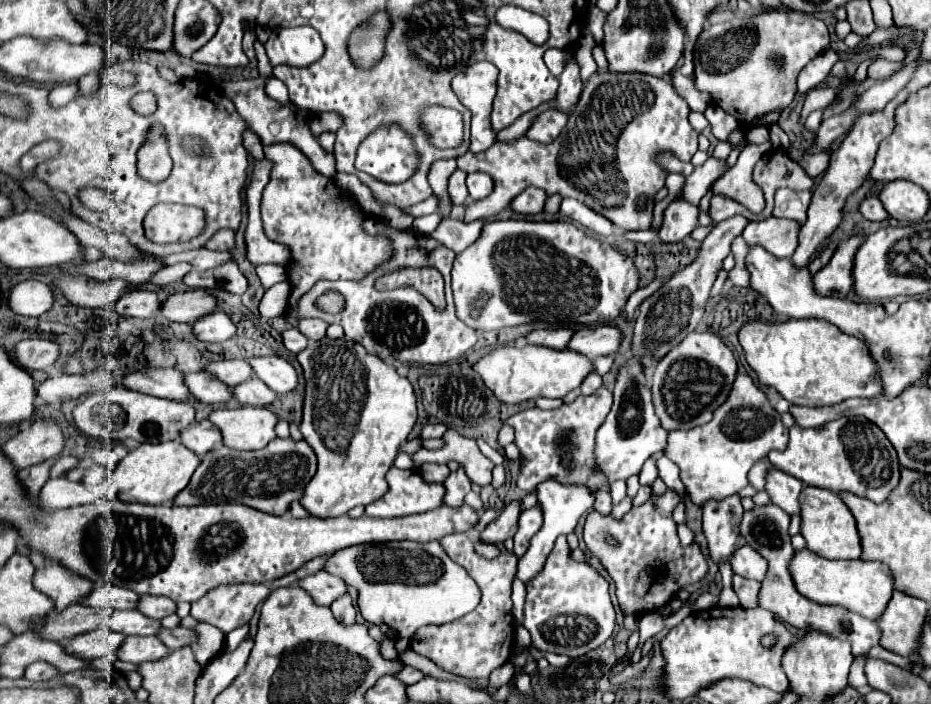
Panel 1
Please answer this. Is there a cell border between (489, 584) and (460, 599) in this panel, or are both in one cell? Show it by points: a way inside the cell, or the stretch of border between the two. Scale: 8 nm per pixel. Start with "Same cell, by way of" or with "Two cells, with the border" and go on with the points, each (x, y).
Two cells, with the border (430, 625), (449, 623), (454, 621), (454, 619), (467, 615), (481, 601), (479, 585), (470, 577), (466, 569), (452, 561), (452, 559)

